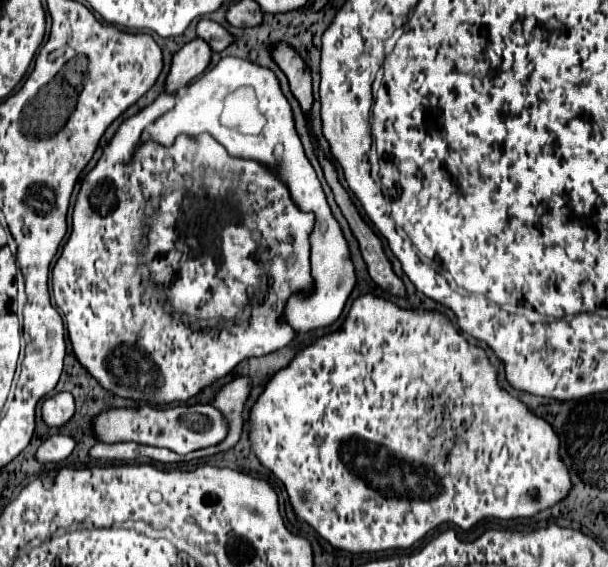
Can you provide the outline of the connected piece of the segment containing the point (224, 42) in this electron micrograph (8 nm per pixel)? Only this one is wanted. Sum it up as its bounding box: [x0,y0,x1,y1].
[197,19,231,51]

